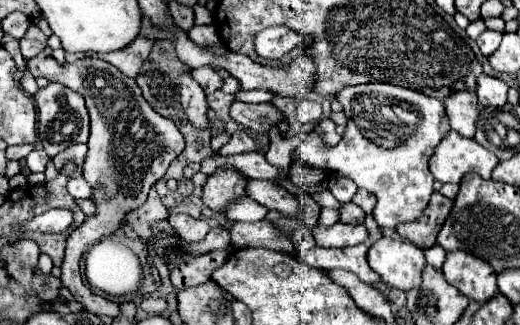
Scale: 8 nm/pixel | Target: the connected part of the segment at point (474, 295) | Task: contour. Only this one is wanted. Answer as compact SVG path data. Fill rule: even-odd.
M454 250L446 256L442 272L448 284L458 288L468 300L482 304L498 292L494 270L490 270L490 266L486 266L480 258L464 254L462 250Z

